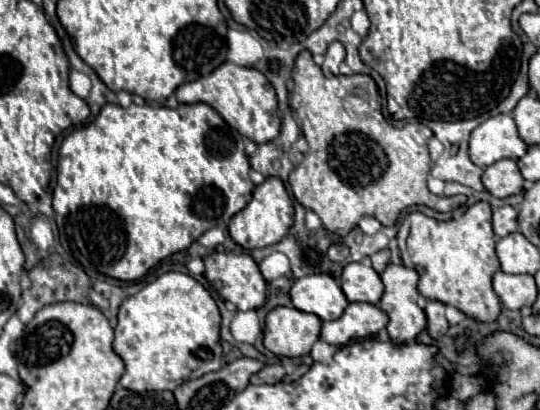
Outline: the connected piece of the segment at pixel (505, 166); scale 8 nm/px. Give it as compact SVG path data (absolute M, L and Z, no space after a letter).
M500 159L484 169L482 183L494 197L510 197L522 191L524 179L520 175L516 161Z

